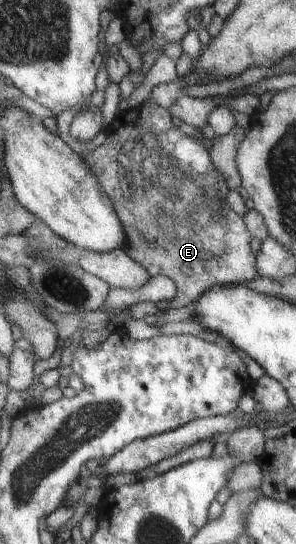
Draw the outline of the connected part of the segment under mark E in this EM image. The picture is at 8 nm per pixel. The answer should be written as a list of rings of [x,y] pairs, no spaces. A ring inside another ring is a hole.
[[[145,100],[121,106],[114,119],[107,126],[105,133],[106,138],[103,144],[95,148],[95,150],[90,151],[85,161],[102,184],[103,190],[111,198],[120,222],[122,222],[122,226],[125,228],[127,236],[129,236],[129,241],[126,242],[123,250],[133,260],[140,262],[149,271],[151,276],[167,275],[174,280],[177,294],[172,299],[171,308],[178,309],[184,306],[192,306],[207,289],[211,289],[213,284],[248,283],[257,278],[257,254],[251,249],[251,244],[249,243],[253,235],[247,226],[245,226],[245,218],[229,206],[229,193],[232,188],[225,182],[219,169],[215,166],[214,159],[211,158],[211,141],[197,134],[187,125],[182,124],[179,126],[179,122],[175,122],[175,115],[172,115],[169,109],[159,106],[153,101],[145,102]]]

